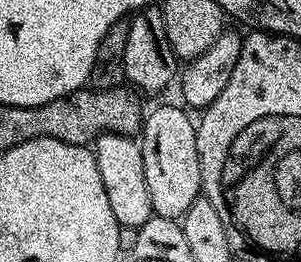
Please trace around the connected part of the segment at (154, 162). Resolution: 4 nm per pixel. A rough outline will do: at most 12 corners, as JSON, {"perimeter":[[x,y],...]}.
{"perimeter":[[178,103],[141,124],[151,211],[179,220],[201,195],[196,125]]}

